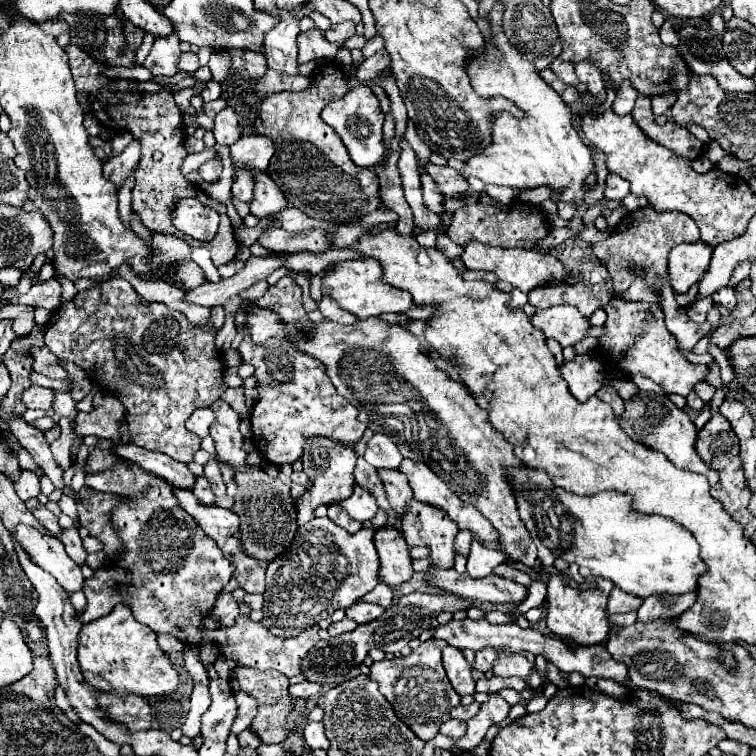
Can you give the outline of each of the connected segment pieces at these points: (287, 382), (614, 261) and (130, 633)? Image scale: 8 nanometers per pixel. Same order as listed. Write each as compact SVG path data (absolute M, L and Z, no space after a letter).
M246 334L246 338L242 340L240 348L238 348L240 356L244 362L252 364L256 368L254 376L258 380L258 402L252 408L250 414L250 422L252 422L252 434L254 434L254 444L258 448L258 452L276 466L284 466L284 464L294 464L300 456L302 456L302 446L306 442L306 438L310 436L328 436L332 440L344 442L344 444L354 444L360 440L360 436L364 434L366 426L362 422L358 422L358 410L346 402L346 398L340 398L340 394L336 394L336 388L332 386L330 378L324 372L324 366L320 360L302 354L294 348L292 342L288 340L280 340L280 338L270 338L266 344L262 346L254 346Z
M650 206L628 212L624 220L614 228L606 240L596 242L590 246L592 254L608 268L612 282L614 282L614 294L624 294L632 282L638 278L638 272L644 272L646 286L656 292L656 282L668 278L668 252L682 242L698 242L700 232L694 220L680 212L654 212Z
M116 604L108 616L82 626L78 638L78 662L92 688L114 690L120 696L164 696L172 694L180 684L168 656L156 642L156 632L136 622L130 606L126 604Z

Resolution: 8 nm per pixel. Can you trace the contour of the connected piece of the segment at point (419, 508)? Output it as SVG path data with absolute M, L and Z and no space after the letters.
M410 500L400 522L408 546L428 544L434 566L454 566L454 536L458 526L452 522L452 518L448 518L448 514L444 514L444 510L436 510L436 506L424 506L424 502Z

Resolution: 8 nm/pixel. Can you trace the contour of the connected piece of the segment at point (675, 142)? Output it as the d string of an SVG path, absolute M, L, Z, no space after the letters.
M638 96L638 104L632 110L632 118L636 120L640 130L650 140L676 152L678 156L694 160L704 154L704 144L690 130L686 130L678 124L656 124L654 122L648 96Z

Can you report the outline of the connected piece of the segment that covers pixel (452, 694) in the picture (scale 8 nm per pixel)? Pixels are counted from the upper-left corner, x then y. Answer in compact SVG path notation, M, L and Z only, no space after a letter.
M426 640L422 642L414 654L406 658L380 660L370 666L370 678L380 684L380 692L396 710L396 716L404 720L404 724L418 734L422 740L432 740L440 726L450 718L450 710L460 704L450 704L457 700L458 694L450 685L450 680L444 672L440 652L446 646L442 640Z

